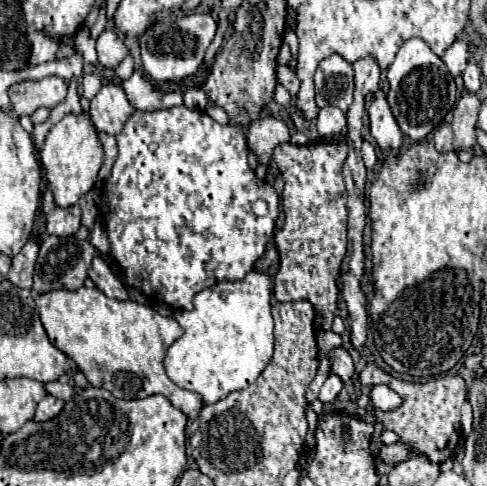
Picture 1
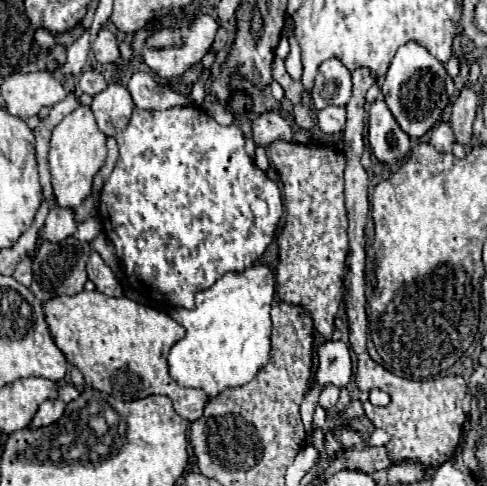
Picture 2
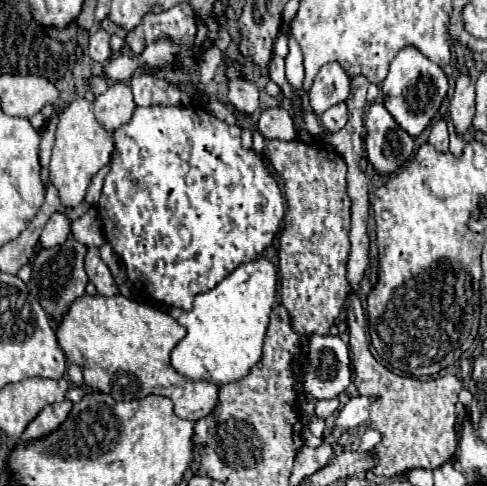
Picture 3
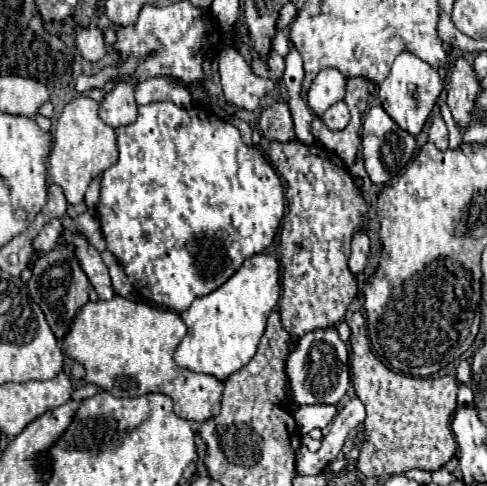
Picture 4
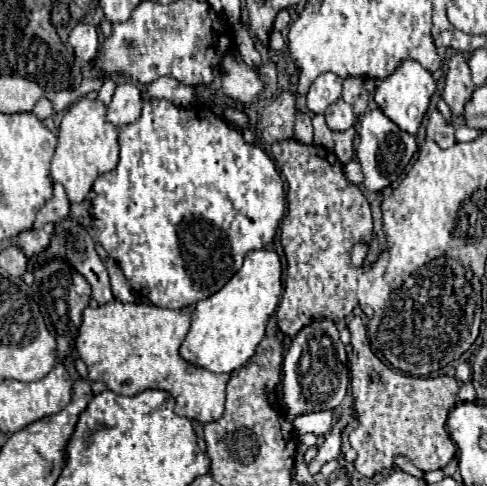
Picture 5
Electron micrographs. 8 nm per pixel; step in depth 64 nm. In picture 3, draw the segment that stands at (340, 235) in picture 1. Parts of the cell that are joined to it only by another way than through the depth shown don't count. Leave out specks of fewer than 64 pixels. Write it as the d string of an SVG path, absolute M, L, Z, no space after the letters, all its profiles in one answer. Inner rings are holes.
M270 140L268 160L274 170L284 179L284 196L288 206L284 216L284 228L279 236L278 273L280 278L281 304L288 310L292 330L300 336L304 334L328 334L340 316L344 300L350 292L346 277L346 263L350 252L350 198L346 192L346 164L342 156L320 144L304 144L300 140Z

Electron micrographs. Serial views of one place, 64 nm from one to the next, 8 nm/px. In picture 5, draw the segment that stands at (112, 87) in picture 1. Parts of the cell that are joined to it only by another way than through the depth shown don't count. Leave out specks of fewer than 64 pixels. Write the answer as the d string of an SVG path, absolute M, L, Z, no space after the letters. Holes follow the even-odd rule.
M132 82L118 84L112 102L108 106L108 120L116 126L126 126L136 122L140 118L142 102L144 102L142 92L138 90L136 84Z

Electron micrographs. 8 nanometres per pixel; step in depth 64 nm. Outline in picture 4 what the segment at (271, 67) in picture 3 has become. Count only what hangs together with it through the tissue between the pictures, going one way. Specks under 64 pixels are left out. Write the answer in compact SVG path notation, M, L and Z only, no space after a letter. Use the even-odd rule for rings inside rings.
M270 52L268 58L266 58L266 64L270 66L270 78L274 80L280 80L282 78L282 72L284 72L284 58L278 54L278 52Z

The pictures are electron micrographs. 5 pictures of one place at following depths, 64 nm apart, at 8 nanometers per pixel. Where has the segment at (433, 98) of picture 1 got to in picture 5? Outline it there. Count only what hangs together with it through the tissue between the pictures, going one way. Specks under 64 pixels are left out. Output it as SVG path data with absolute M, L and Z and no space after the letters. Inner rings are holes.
M404 62L404 72L396 72L390 78L386 78L380 88L374 92L374 102L380 106L380 110L404 132L408 134L416 134L424 112L430 104L430 96L436 90L436 82L432 78L432 74L428 70L424 70L418 62ZM404 104L404 106L402 106Z

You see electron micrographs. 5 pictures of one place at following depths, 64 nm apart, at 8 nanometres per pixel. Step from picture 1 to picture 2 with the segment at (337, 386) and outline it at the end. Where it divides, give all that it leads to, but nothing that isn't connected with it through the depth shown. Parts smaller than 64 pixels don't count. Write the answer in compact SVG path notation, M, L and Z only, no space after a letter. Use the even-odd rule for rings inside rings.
M326 386L324 392L320 394L320 406L322 406L326 412L332 410L332 408L336 406L336 402L338 402L338 394L340 394L340 390L338 390L336 386Z

